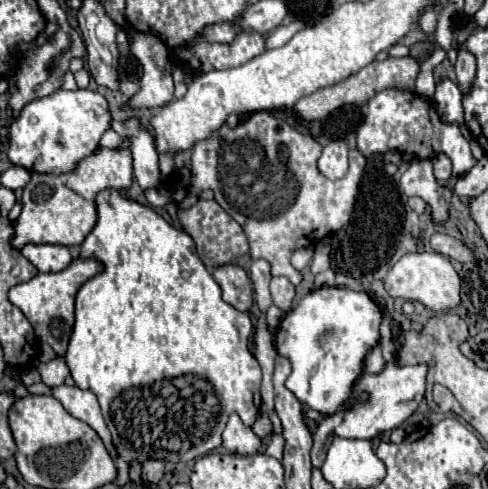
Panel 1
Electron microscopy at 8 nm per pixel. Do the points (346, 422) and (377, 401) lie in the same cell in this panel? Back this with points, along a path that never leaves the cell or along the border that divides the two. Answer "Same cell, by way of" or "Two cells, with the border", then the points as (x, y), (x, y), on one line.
Same cell, by way of (365, 421)

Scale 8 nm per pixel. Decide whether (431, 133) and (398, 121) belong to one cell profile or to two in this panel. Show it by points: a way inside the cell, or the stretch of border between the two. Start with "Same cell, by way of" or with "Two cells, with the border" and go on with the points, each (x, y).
Same cell, by way of (420, 113)

